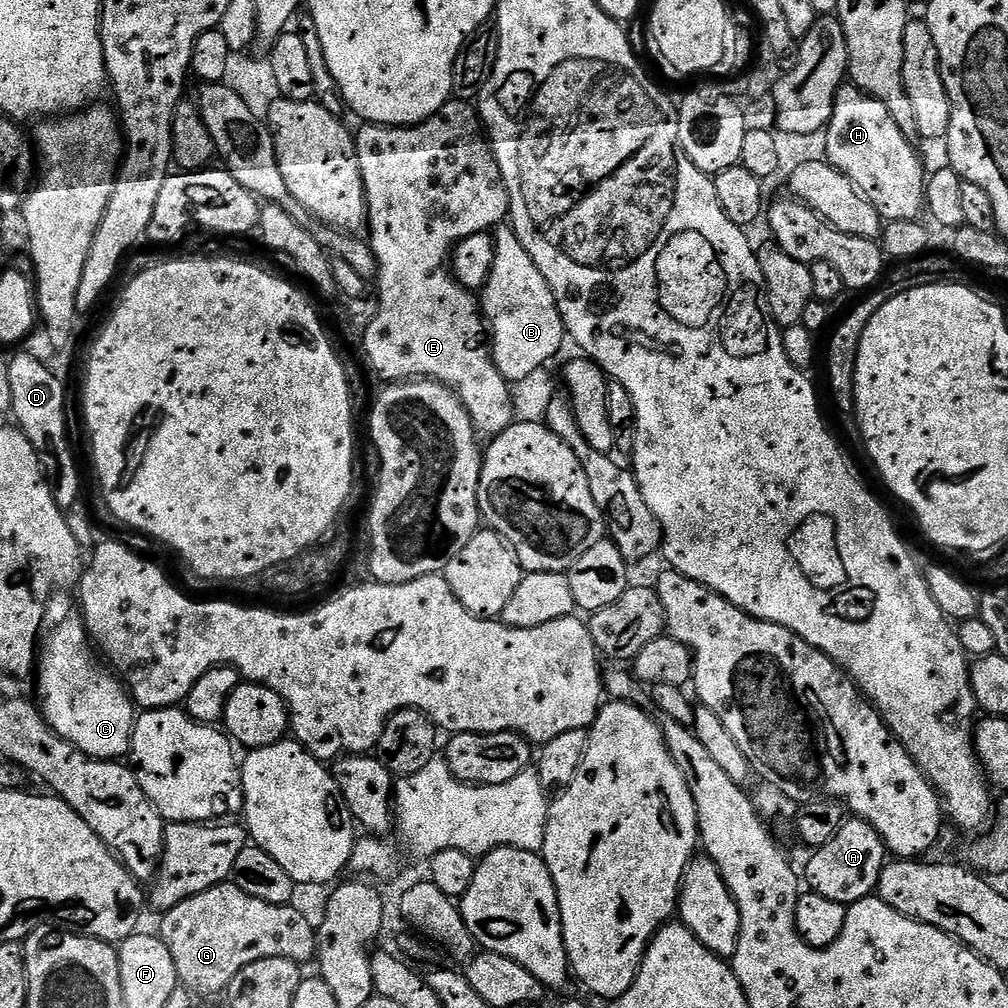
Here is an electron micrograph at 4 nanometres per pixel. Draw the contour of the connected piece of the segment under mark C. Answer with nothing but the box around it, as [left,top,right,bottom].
[34,619,138,762]

